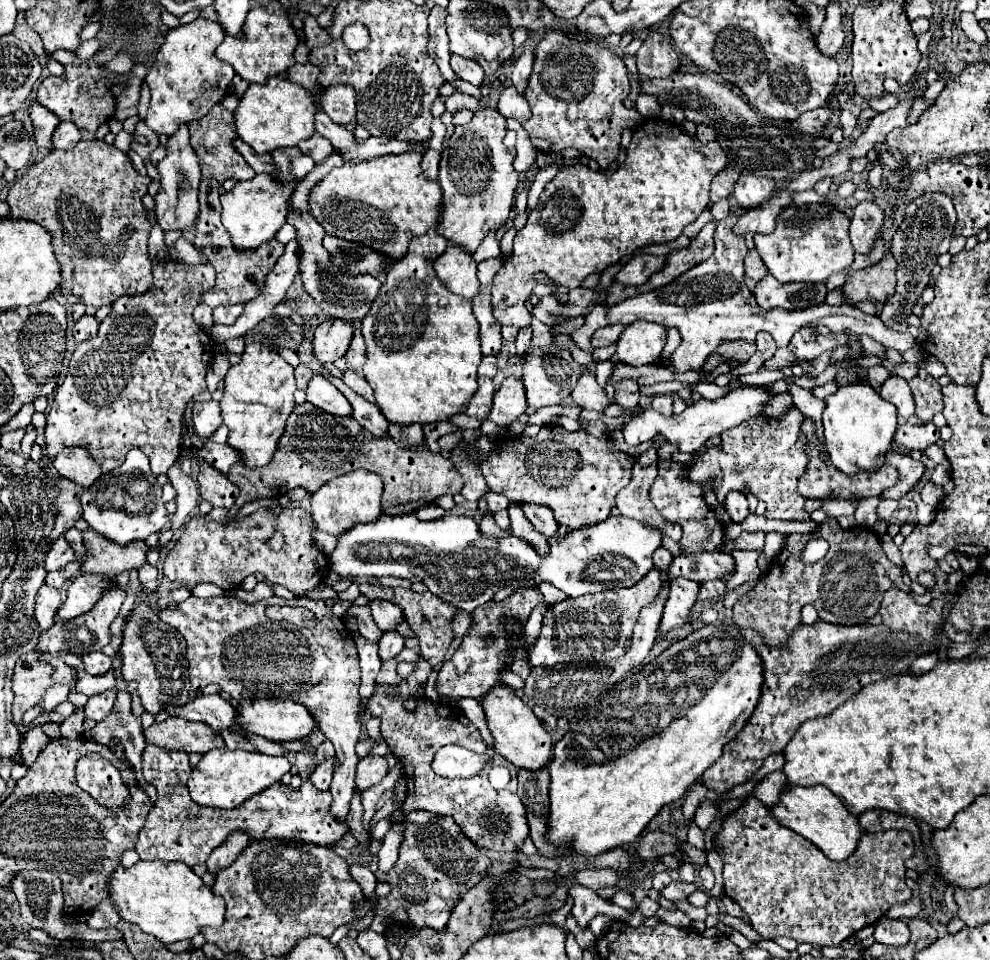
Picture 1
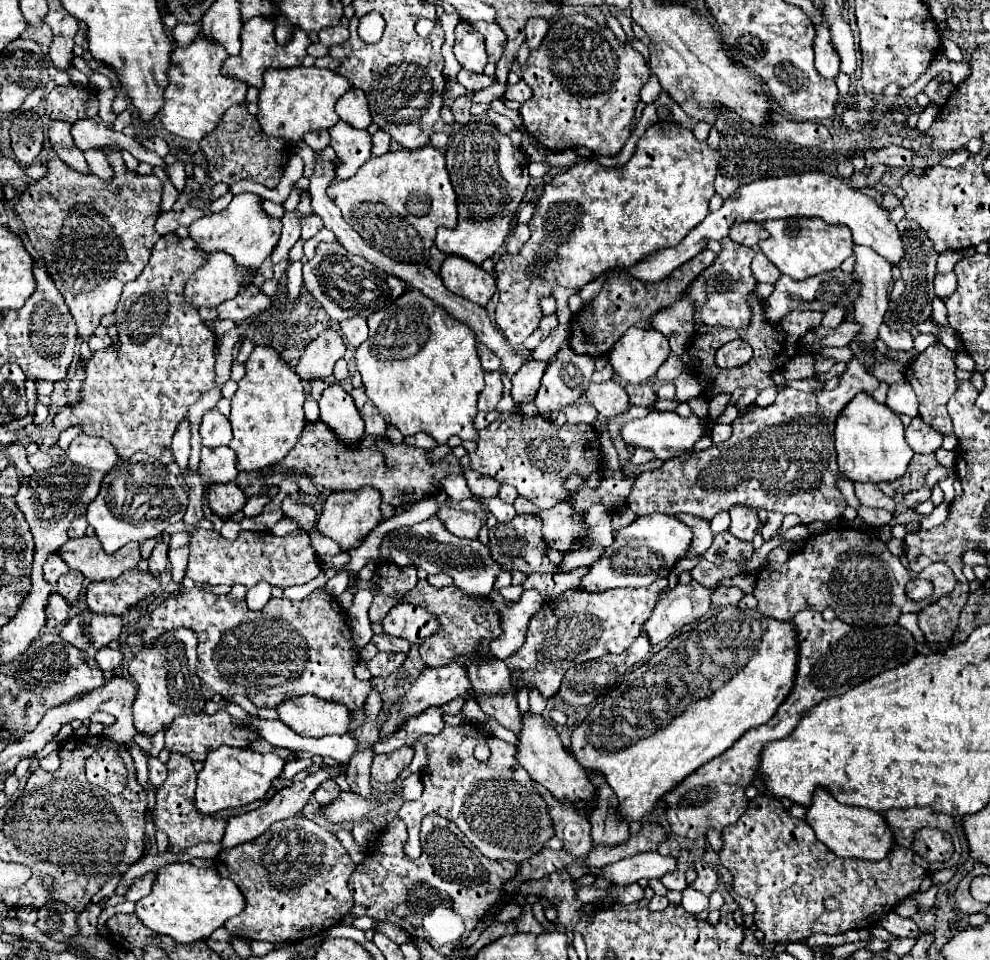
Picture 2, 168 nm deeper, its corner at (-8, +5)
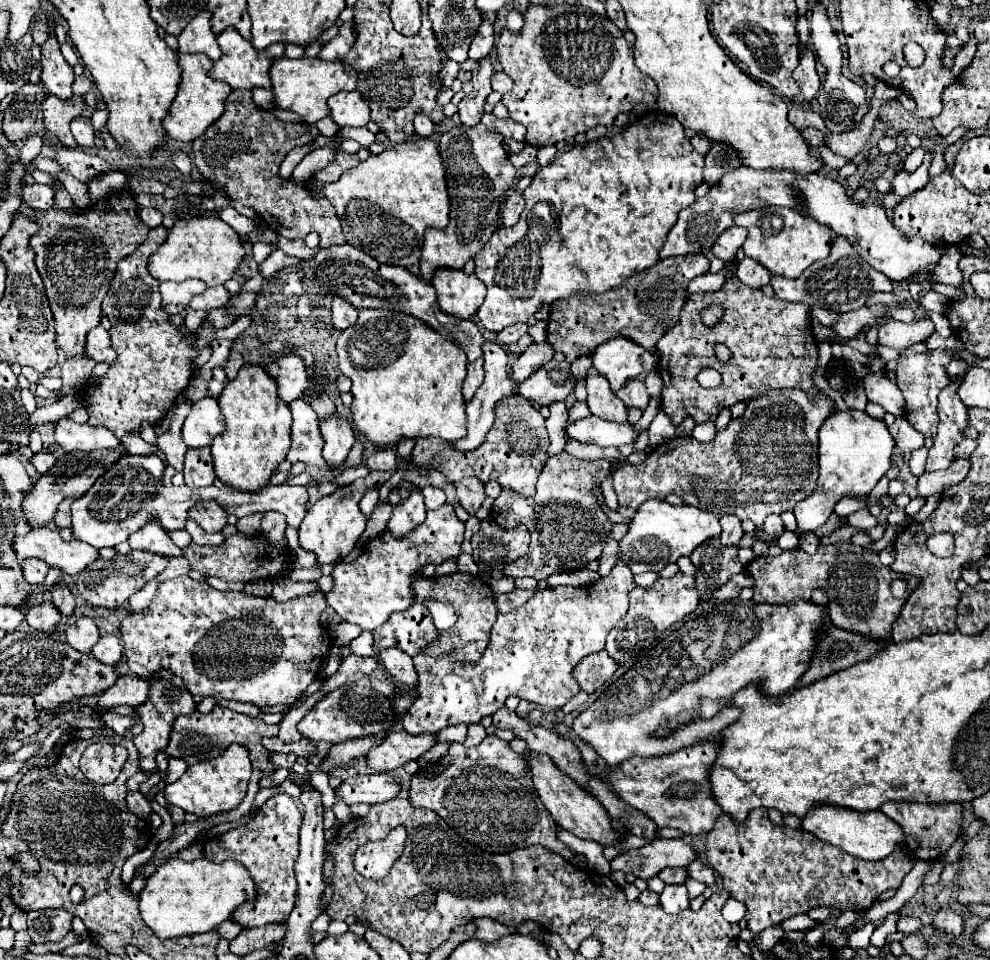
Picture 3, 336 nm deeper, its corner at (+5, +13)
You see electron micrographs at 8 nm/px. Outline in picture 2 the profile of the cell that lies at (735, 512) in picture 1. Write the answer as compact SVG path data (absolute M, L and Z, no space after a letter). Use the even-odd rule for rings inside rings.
M734 506L730 510L732 524L730 524L730 534L740 538L740 540L752 540L754 532L758 528L758 514L756 510L750 510L746 506Z

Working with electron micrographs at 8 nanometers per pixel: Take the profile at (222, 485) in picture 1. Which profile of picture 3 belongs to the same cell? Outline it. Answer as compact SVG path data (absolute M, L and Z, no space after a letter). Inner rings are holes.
M215 500L207 502L197 502L191 510L189 516L205 530L205 532L219 532L227 524L227 512L223 510L221 504Z

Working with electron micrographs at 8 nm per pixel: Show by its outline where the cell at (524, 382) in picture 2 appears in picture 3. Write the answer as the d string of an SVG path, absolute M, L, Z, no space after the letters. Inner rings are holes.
M541 342L541 344L531 344L523 354L519 354L517 362L511 368L511 378L521 384L523 380L527 380L535 370L539 370L539 366L543 366L545 362L549 362L553 358L555 350L551 348L551 344Z

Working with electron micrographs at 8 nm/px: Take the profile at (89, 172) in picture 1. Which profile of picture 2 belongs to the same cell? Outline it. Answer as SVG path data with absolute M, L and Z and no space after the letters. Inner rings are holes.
M110 150L106 156L116 172L110 184L106 184L94 174L88 176L78 174L76 170L68 168L60 158L52 158L48 162L48 174L36 184L28 186L16 202L16 212L22 224L26 226L26 234L38 256L46 262L46 272L50 274L56 288L64 296L70 314L76 320L78 334L86 342L98 328L100 318L116 310L124 284L140 276L140 272L150 260L152 246L160 238L160 234L154 228L154 222L160 214L162 182L154 174L140 176L136 172L128 172L124 168L124 160L118 150Z

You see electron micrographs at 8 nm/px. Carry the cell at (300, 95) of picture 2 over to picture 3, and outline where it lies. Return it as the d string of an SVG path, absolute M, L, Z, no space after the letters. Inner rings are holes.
M279 58L271 70L271 92L273 92L273 106L281 110L291 110L299 114L307 124L315 124L317 120L329 116L327 98L341 90L355 90L355 70L347 64L339 62L323 62L319 58Z

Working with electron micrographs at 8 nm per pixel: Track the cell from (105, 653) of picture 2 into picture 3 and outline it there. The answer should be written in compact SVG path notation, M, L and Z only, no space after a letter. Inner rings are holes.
M113 634L103 636L93 646L93 650L91 650L91 656L97 658L99 662L103 662L103 664L115 664L115 662L119 662L121 660L121 654L123 654L123 646L121 646L119 638L113 636Z

